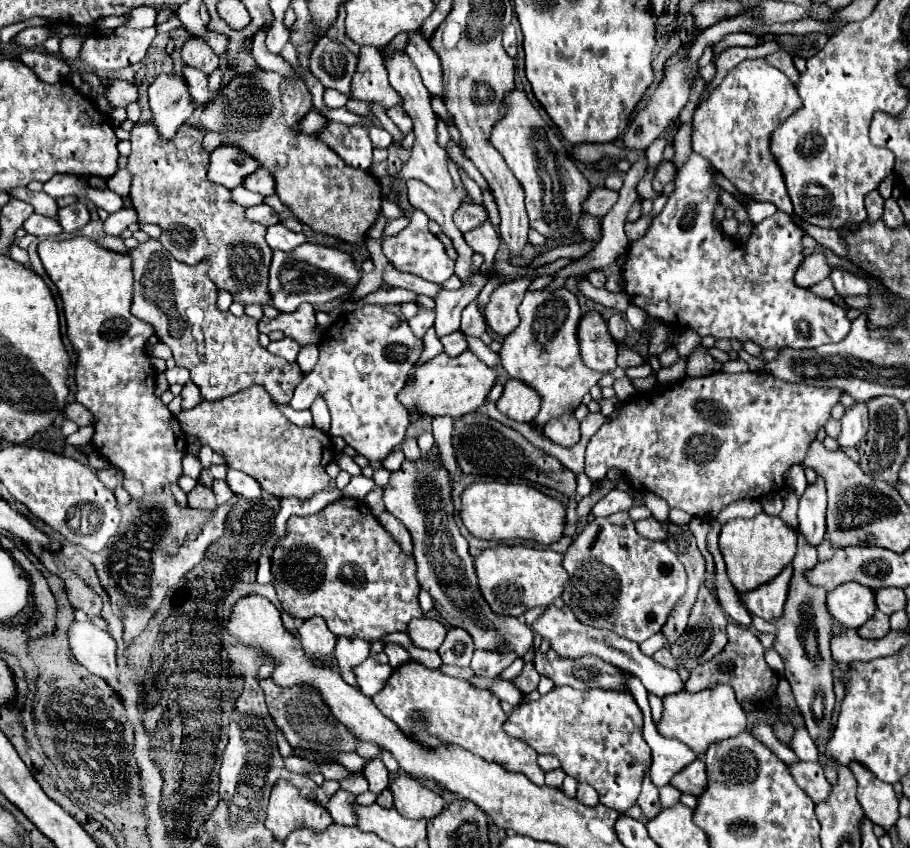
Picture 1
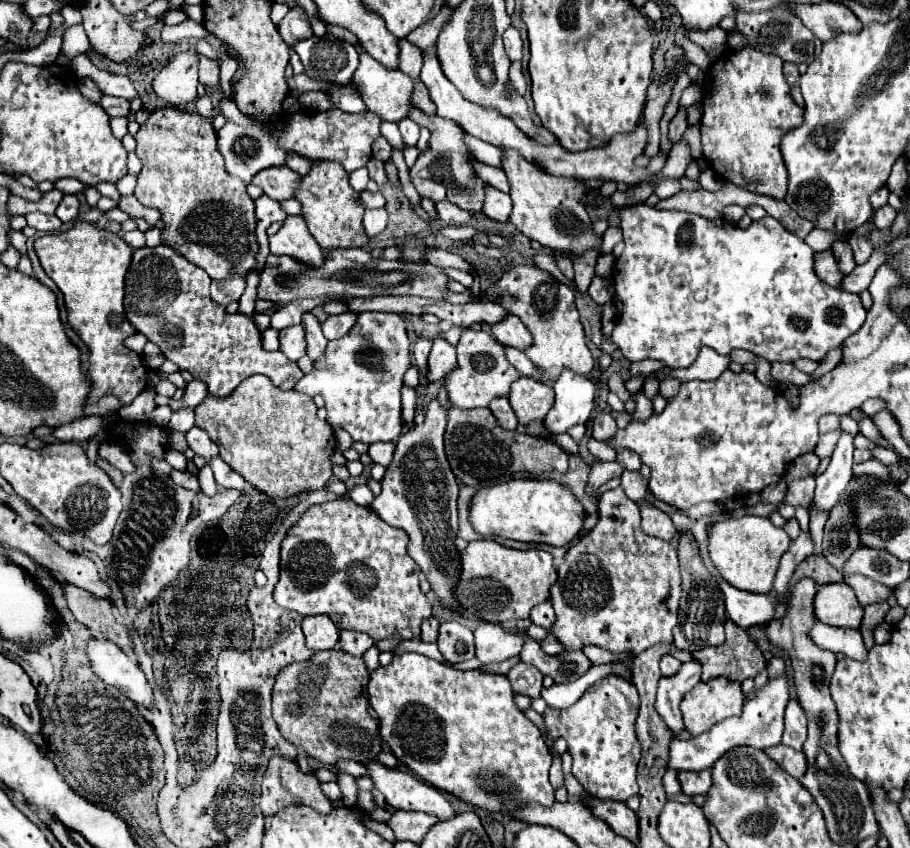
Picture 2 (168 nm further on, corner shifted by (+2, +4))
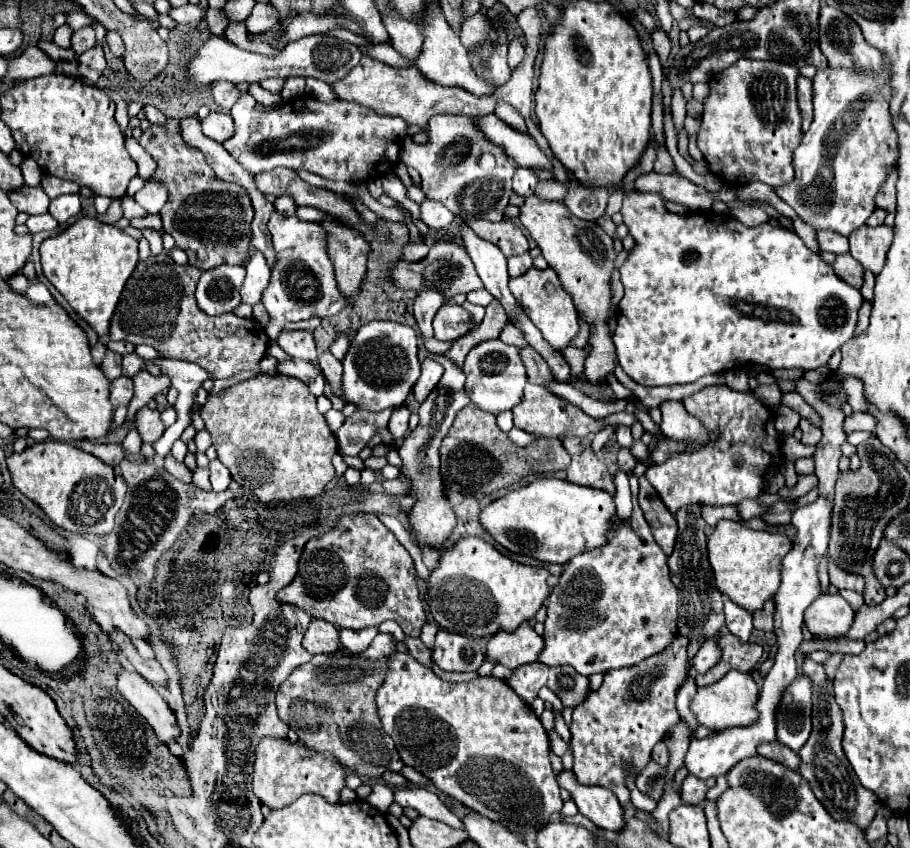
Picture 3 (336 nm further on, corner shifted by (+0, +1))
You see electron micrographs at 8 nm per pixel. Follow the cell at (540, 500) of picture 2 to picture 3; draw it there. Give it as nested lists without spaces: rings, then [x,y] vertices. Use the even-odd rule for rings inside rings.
[[[538,478],[482,508],[480,522],[484,530],[510,552],[532,556],[540,562],[568,564],[574,556],[608,542],[614,516],[616,504],[606,490],[556,478]]]

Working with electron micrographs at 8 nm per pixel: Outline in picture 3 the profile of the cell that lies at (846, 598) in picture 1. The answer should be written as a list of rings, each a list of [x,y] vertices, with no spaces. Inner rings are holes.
[[[820,594],[808,612],[804,612],[804,624],[814,638],[832,640],[844,636],[854,622],[852,606],[840,594]]]

